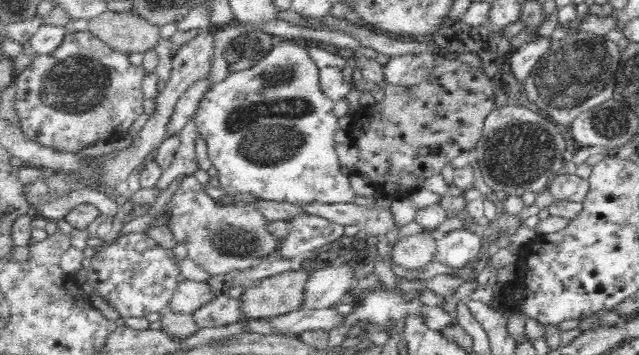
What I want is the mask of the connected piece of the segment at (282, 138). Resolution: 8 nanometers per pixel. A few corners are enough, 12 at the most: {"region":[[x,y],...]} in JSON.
{"region":[[305,43],[229,72],[191,120],[227,194],[354,201]]}

